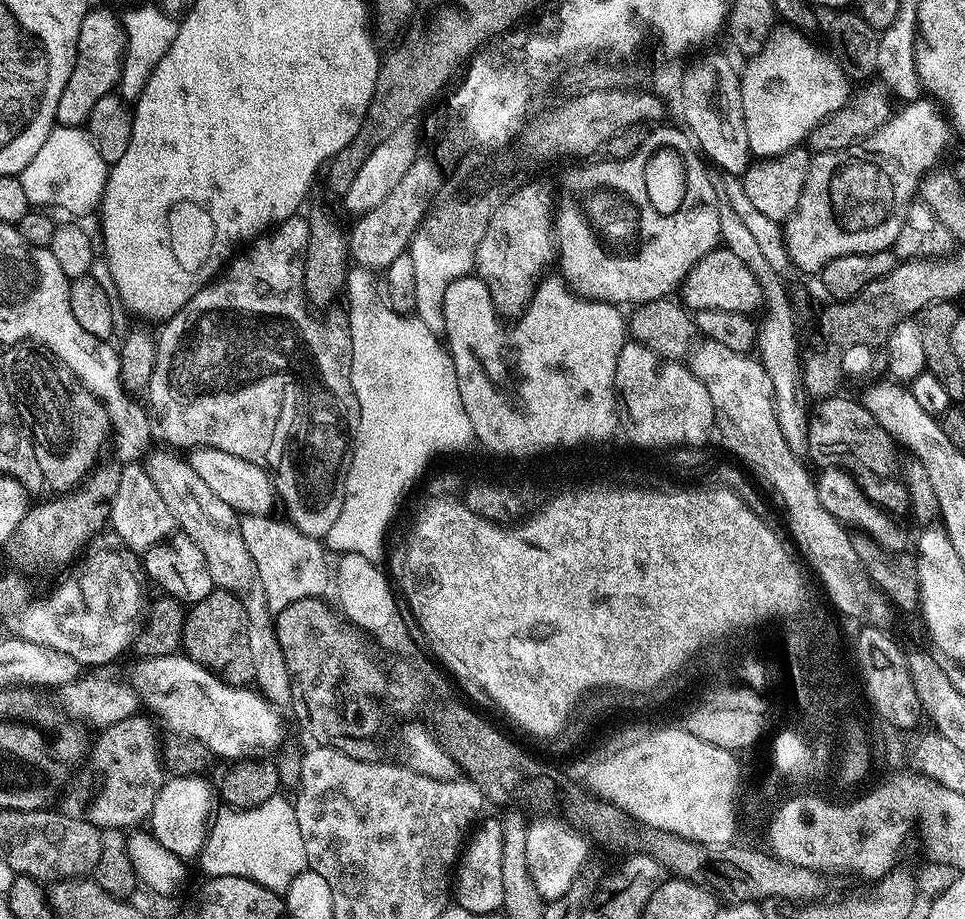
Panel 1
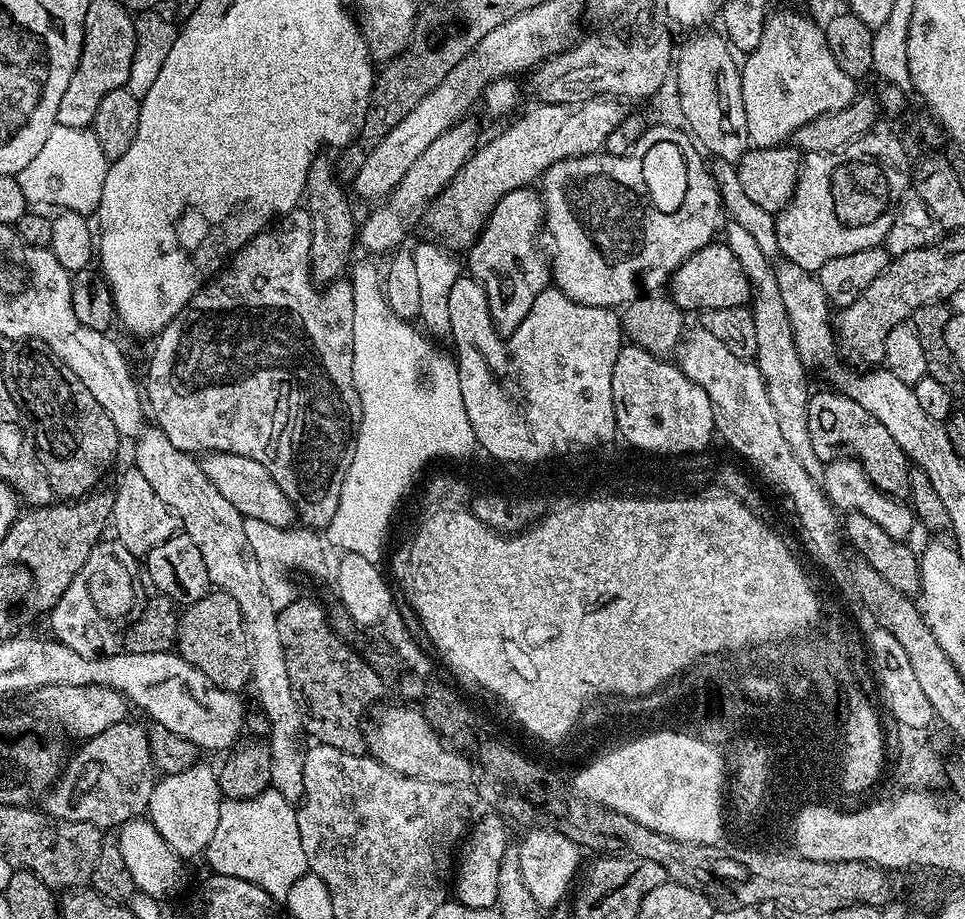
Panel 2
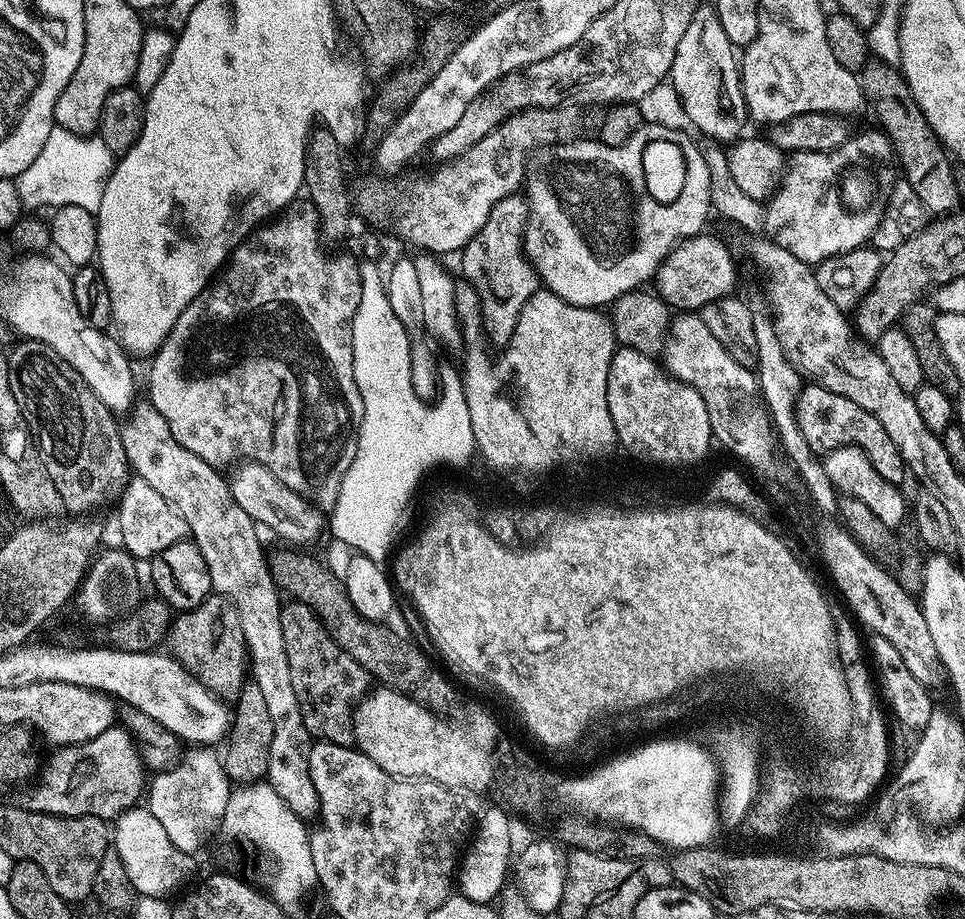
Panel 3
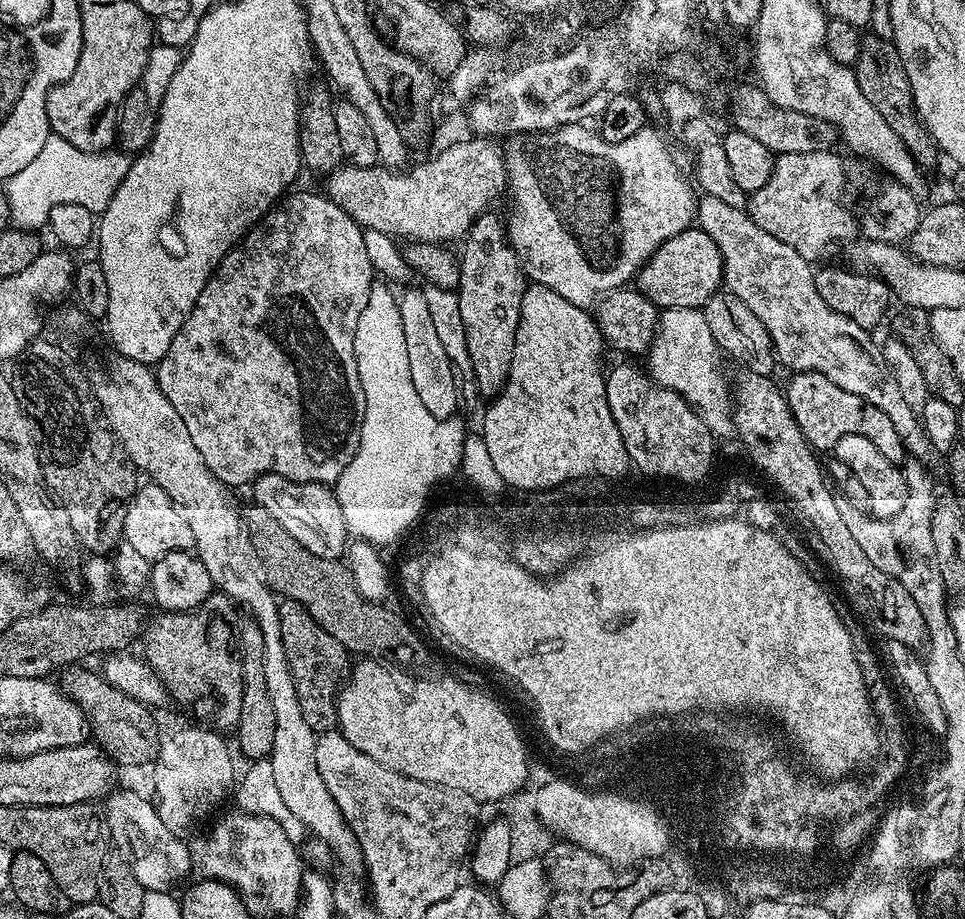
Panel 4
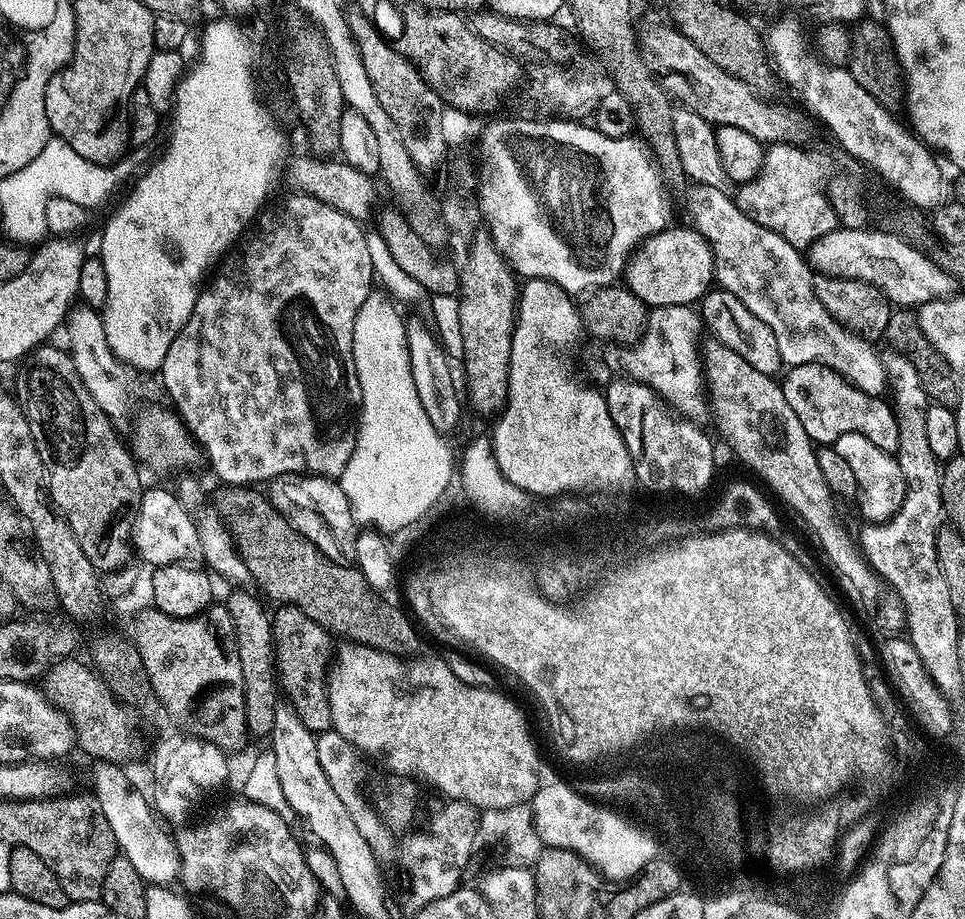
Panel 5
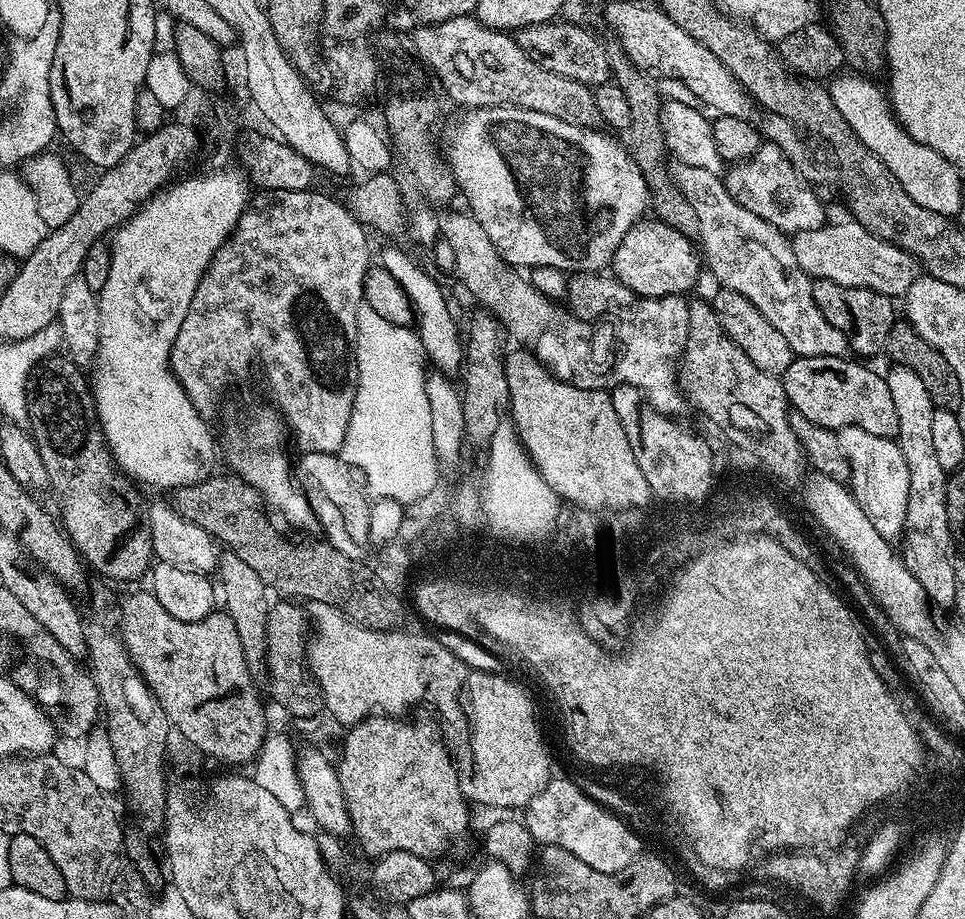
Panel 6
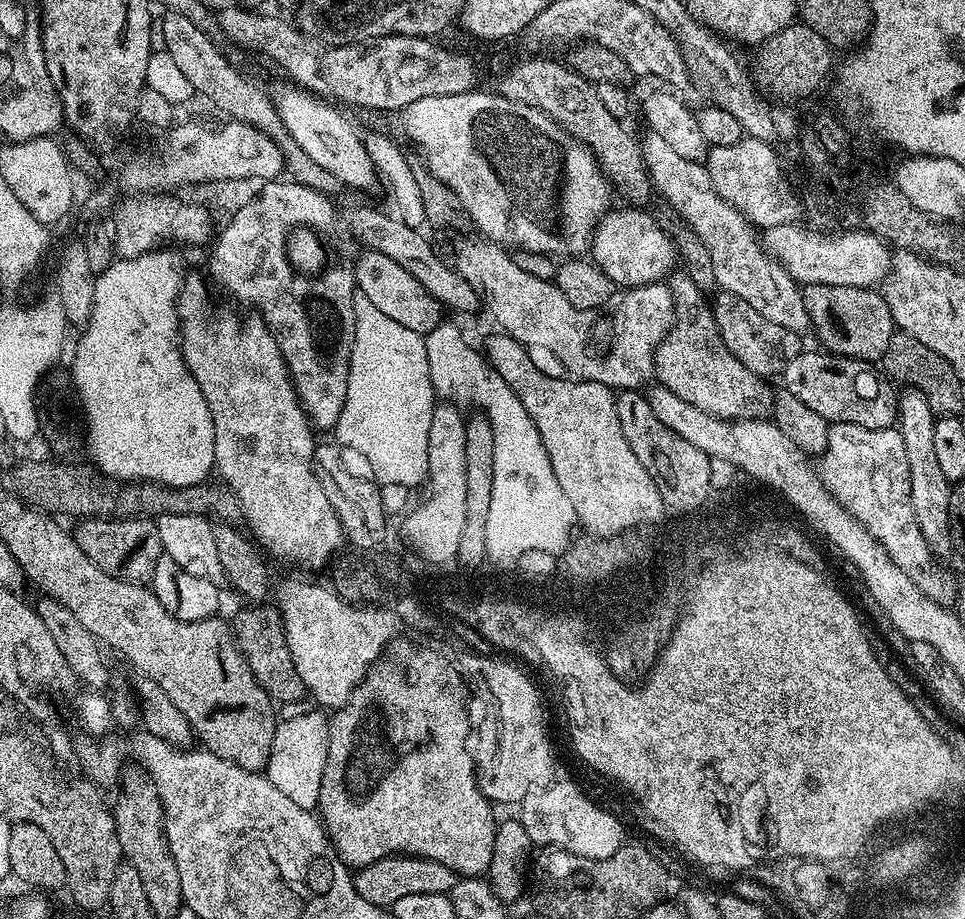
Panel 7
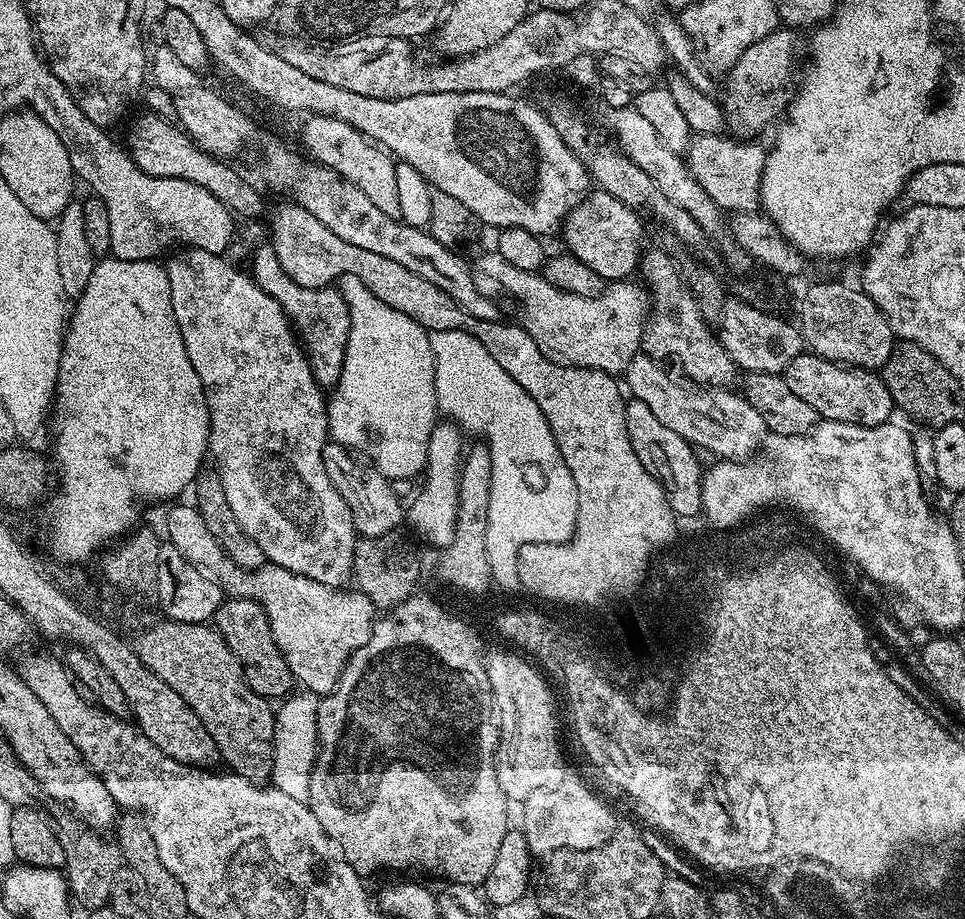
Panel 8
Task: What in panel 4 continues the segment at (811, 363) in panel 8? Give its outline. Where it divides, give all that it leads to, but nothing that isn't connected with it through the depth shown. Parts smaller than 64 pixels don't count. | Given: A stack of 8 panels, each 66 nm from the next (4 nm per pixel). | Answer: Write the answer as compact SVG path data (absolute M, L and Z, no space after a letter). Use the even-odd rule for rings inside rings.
M797 372L791 377L788 388L786 384L786 395L788 405L792 411L792 417L798 422L802 434L812 445L813 449L820 448L835 449L839 440L847 436L861 436L870 438L878 450L889 462L897 466L903 465L906 459L906 445L904 439L894 430L894 422L884 414L878 406L863 400L858 394L852 394L850 390L844 390L826 378L821 372Z

